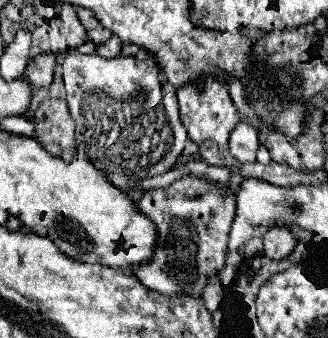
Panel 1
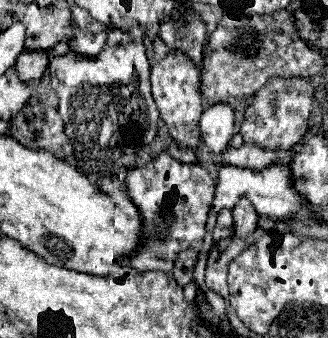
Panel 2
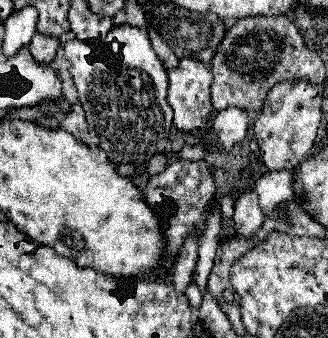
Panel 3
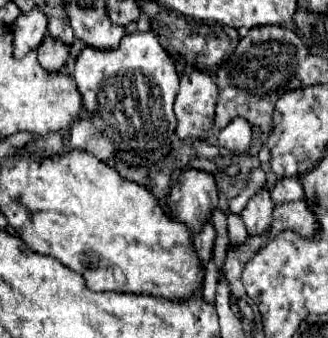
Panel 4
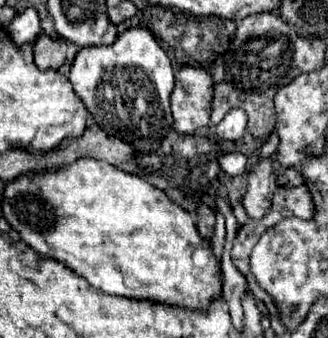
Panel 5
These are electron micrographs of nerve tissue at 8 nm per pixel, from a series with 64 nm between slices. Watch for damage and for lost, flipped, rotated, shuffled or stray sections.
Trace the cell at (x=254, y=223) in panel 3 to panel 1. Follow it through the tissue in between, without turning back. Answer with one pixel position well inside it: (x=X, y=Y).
(x=280, y=243)

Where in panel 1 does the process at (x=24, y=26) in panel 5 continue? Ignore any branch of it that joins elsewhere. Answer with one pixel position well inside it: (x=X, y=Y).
(x=14, y=60)

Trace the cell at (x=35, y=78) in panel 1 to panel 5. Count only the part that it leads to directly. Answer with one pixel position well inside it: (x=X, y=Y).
(x=48, y=54)

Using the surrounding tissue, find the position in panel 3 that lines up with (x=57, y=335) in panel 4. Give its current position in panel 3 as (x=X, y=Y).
(x=46, y=317)

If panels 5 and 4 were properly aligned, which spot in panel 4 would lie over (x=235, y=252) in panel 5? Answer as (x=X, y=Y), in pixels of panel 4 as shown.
(x=229, y=258)

